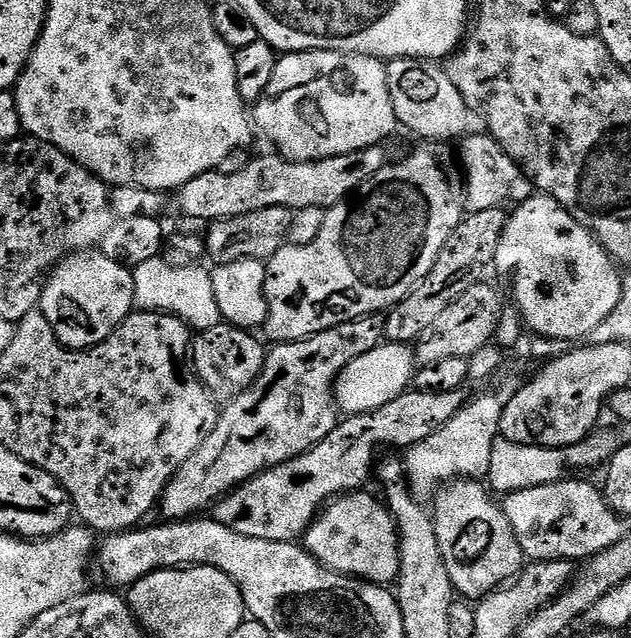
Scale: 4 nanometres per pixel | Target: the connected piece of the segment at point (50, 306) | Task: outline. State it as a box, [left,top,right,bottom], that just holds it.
[40,250,135,350]

